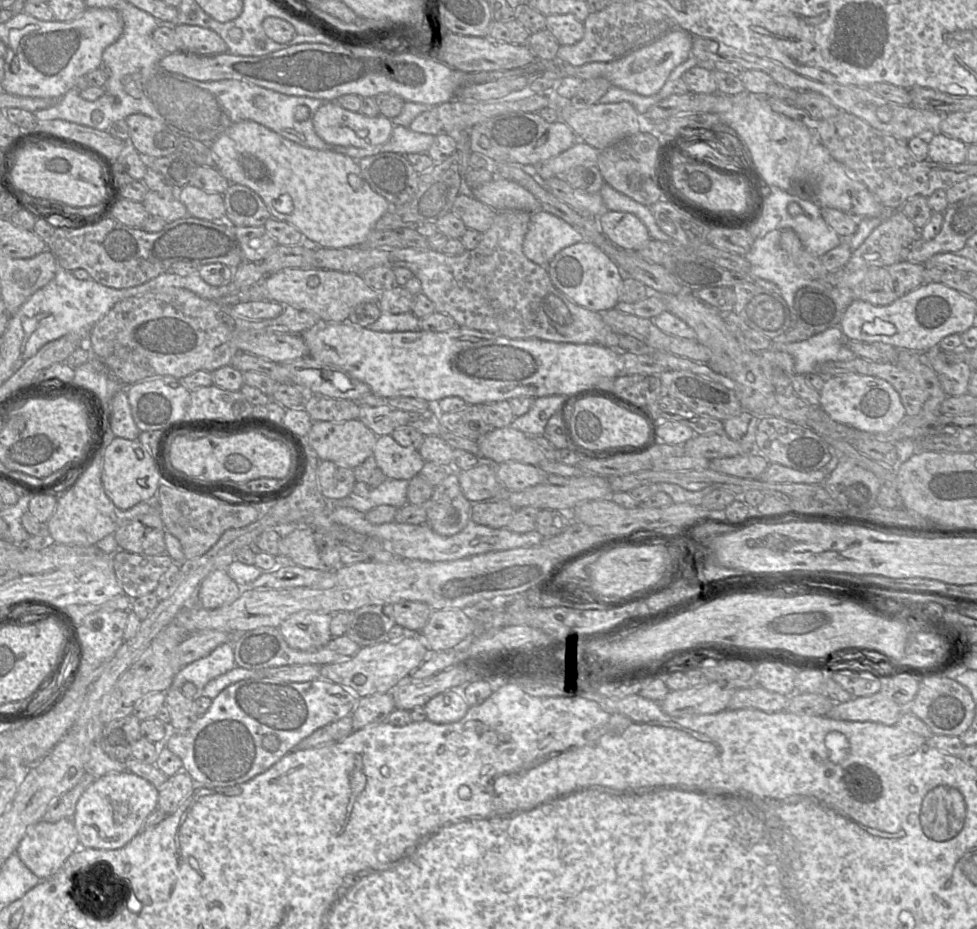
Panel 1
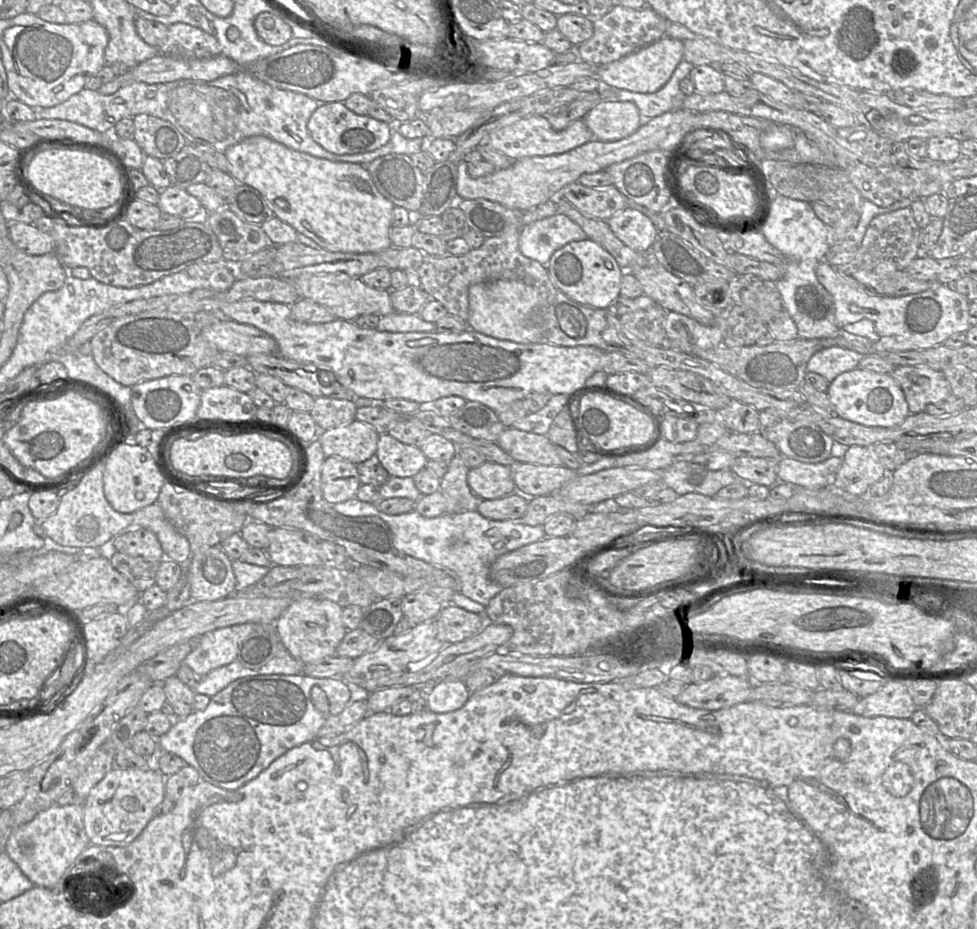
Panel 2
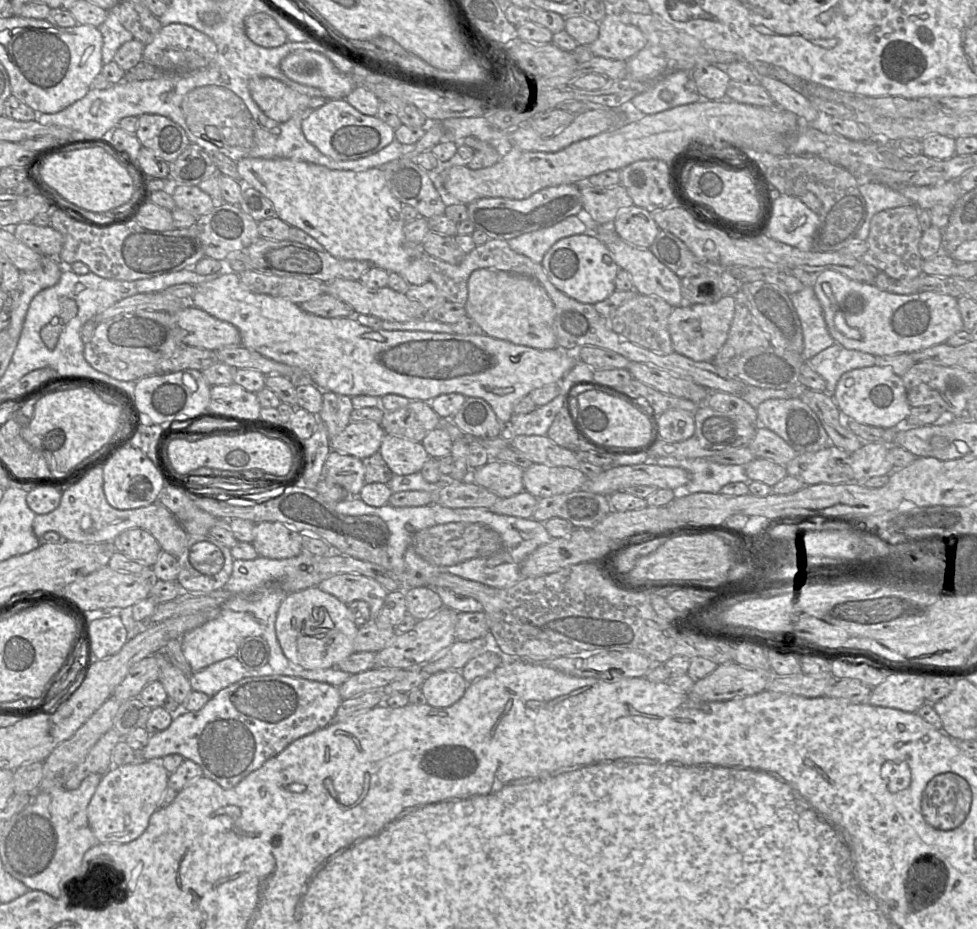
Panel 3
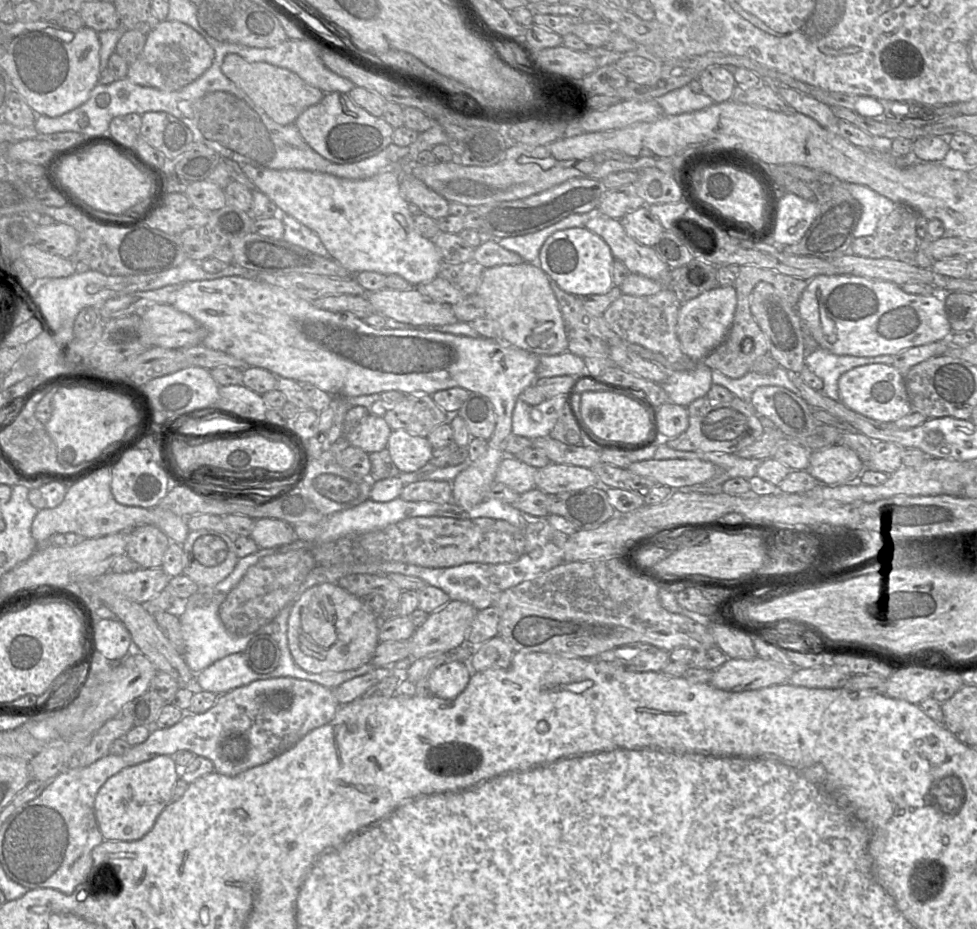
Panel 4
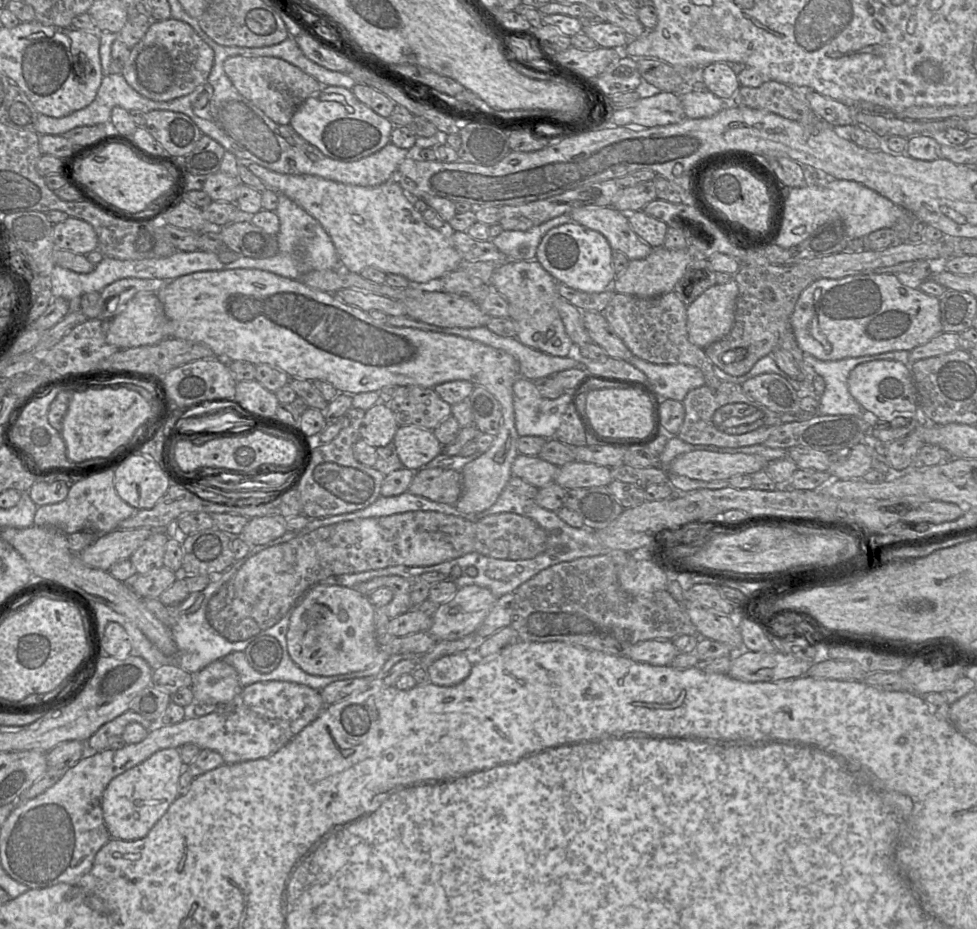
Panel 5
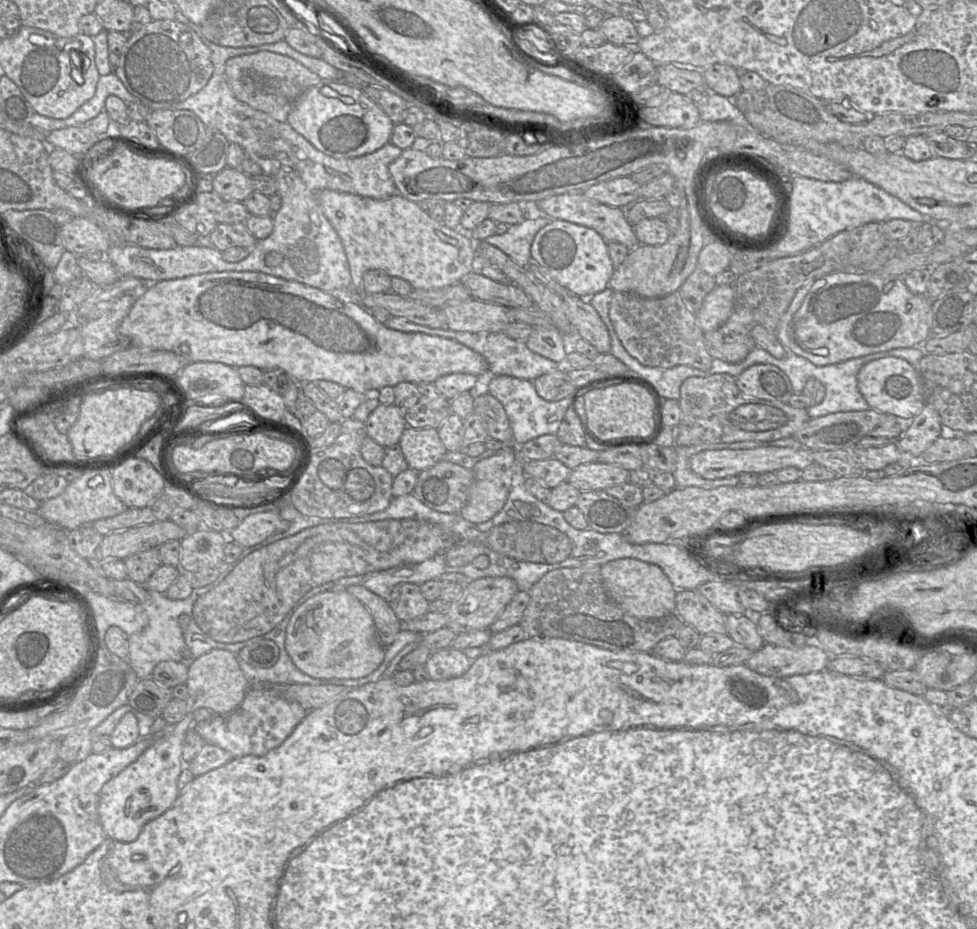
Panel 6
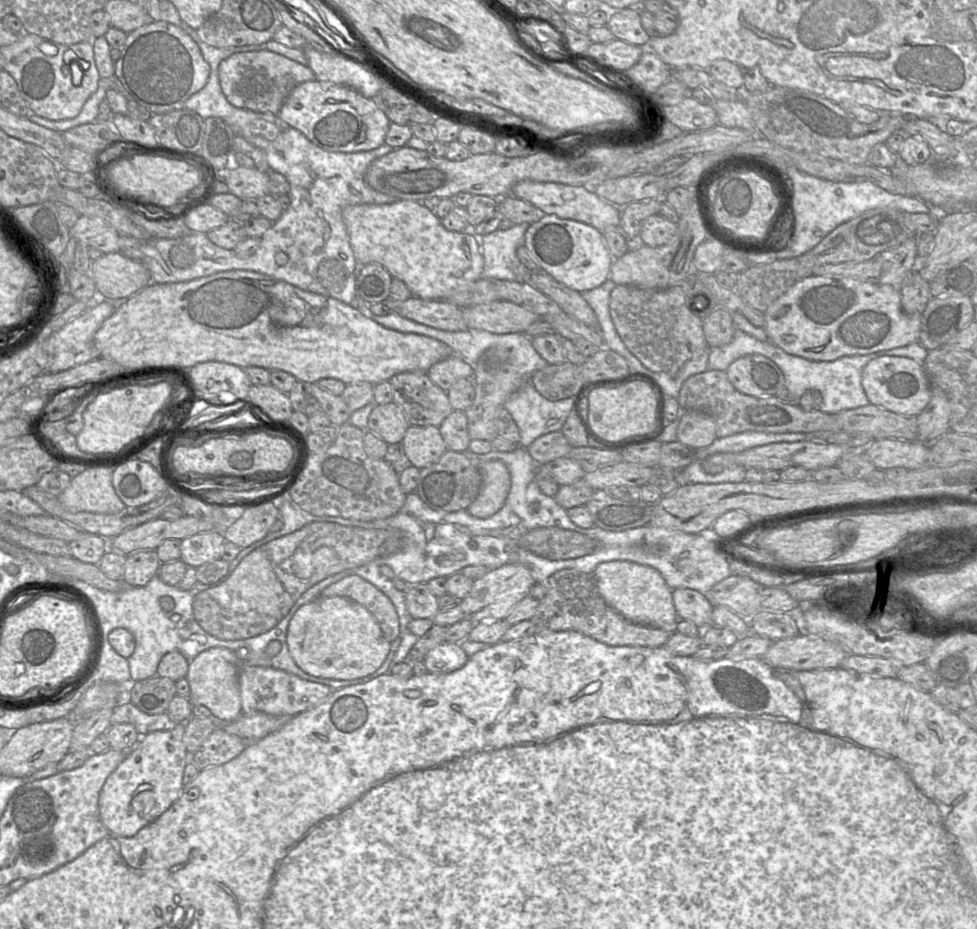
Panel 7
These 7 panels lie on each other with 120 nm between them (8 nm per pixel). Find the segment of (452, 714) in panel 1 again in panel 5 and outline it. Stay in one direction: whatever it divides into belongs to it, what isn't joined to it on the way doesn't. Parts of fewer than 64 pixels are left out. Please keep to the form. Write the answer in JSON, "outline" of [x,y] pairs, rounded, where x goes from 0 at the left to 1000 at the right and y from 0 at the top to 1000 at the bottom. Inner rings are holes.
{"outline":[[[476,703],[454,706],[440,714],[437,718],[439,732],[448,738],[466,738],[481,726],[483,714]]]}

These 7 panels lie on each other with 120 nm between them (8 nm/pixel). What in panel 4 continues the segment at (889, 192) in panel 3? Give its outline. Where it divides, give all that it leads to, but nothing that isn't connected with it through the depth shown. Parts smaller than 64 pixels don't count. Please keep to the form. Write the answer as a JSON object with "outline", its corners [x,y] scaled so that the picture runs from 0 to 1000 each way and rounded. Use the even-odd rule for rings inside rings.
{"outline":[[[867,197],[867,203],[882,221],[882,230],[874,256],[895,253],[902,234],[911,230],[917,220],[885,199]]]}

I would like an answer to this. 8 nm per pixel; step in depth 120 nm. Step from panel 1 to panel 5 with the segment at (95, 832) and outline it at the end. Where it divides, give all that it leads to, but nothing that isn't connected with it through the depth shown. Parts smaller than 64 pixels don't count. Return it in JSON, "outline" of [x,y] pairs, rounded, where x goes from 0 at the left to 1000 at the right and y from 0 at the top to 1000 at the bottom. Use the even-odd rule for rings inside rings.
{"outline":[[[169,805],[113,841],[103,859],[104,878],[113,903],[139,904],[148,900],[181,860],[182,841],[187,829],[183,806]]]}

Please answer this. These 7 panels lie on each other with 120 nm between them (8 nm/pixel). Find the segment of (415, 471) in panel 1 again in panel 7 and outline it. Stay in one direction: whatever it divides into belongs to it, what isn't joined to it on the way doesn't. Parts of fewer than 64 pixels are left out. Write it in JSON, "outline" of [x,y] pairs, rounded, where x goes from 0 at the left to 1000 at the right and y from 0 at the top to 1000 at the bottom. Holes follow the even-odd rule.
{"outline":[[[420,457],[411,479],[421,499],[429,505],[445,498],[458,484],[449,460]]]}

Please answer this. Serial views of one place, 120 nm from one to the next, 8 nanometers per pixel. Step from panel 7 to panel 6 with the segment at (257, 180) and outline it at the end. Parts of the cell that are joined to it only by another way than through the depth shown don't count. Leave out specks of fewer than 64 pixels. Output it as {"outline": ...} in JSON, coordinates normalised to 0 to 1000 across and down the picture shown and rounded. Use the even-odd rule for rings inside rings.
{"outline":[[[231,180],[219,188],[218,206],[230,217],[249,217],[260,205],[252,186],[245,181]]]}

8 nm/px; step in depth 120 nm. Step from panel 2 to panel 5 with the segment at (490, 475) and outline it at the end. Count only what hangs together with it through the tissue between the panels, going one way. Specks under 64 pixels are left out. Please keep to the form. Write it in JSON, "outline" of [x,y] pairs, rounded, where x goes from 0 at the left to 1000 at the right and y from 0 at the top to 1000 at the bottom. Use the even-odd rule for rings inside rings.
{"outline":[[[530,488],[523,503],[524,512],[555,525],[568,519],[572,503],[551,491],[539,491]]]}

